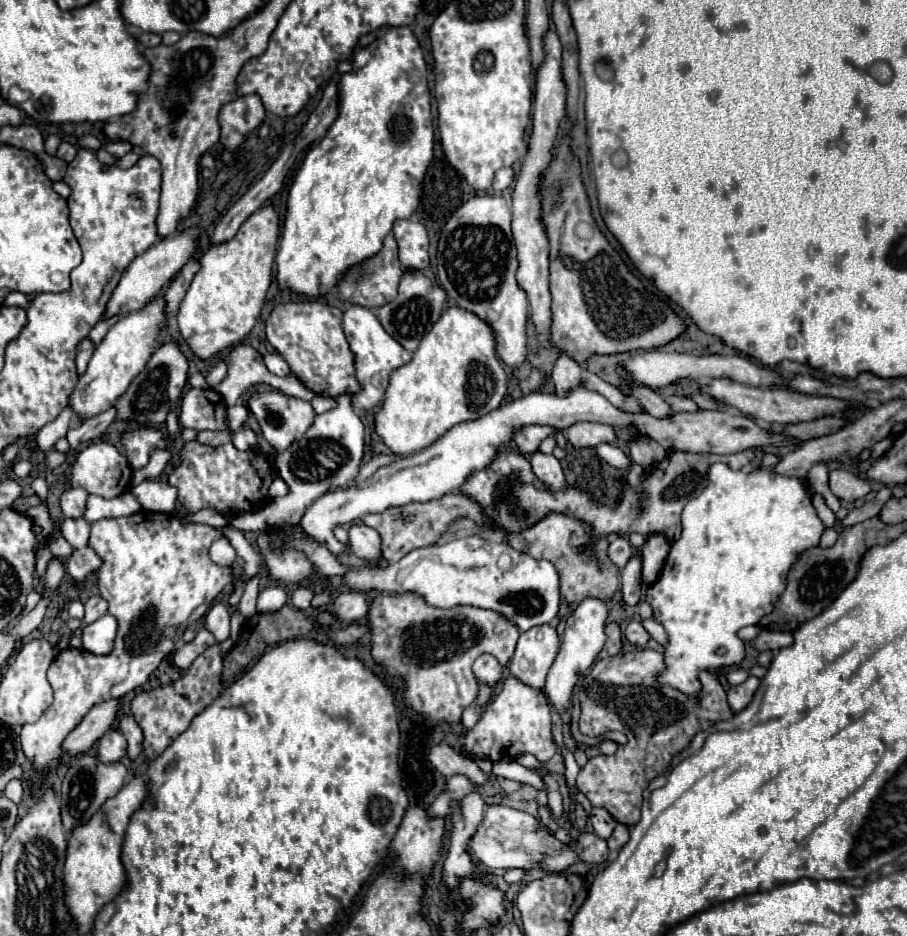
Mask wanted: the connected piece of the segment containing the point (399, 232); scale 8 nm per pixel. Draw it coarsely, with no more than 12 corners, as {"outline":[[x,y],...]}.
{"outline":[[396,220],[398,258],[408,270],[430,264],[424,224]]}

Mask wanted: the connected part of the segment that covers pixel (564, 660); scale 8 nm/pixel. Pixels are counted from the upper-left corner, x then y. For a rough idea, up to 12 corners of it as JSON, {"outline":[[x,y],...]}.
{"outline":[[586,598],[566,620],[544,694],[558,714],[570,706],[578,670],[606,642],[608,610]]}

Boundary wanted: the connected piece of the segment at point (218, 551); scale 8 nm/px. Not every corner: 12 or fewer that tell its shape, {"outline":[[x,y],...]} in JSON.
{"outline":[[226,538],[210,546],[210,560],[230,566],[236,552]]}

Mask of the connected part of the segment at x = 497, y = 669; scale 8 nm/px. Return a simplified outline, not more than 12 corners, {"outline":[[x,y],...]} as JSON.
{"outline":[[492,654],[478,656],[472,670],[478,680],[496,684],[502,666]]}

